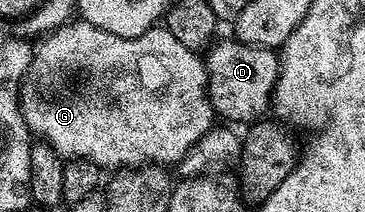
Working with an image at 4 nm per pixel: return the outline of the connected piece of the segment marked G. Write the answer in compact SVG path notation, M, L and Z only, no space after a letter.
M74 19L62 25L61 28L45 34L38 43L39 45L36 45L34 49L32 63L26 72L26 78L22 80L22 92L20 94L22 118L26 121L26 127L31 134L35 138L41 139L45 144L51 145L59 157L63 159L88 159L92 163L96 163L98 168L103 171L141 169L147 165L174 167L216 125L216 114L207 89L208 76L205 60L195 50L180 43L176 36L172 35L172 32L165 27L149 29L144 31L144 35L121 37L120 35L112 35L112 31L100 31L100 27L87 21Z

